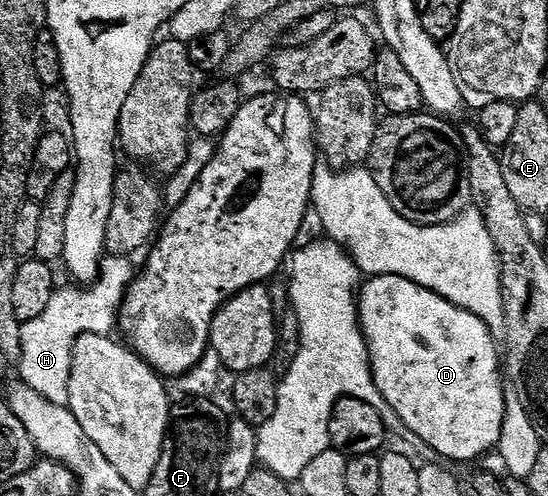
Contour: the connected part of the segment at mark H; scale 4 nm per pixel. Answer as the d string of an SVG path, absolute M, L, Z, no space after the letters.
M106 254L102 263L98 265L98 278L94 282L89 283L85 288L74 288L78 290L55 289L47 310L42 315L36 316L36 320L22 323L22 331L20 332L20 344L22 345L21 381L36 392L40 392L40 396L44 396L44 400L50 400L52 404L69 407L72 356L74 355L76 340L85 334L109 335L110 329L115 329L118 326L118 315L122 313L122 302L126 299L126 294L130 291L130 286L136 277L136 266L134 270L132 263L130 258Z

